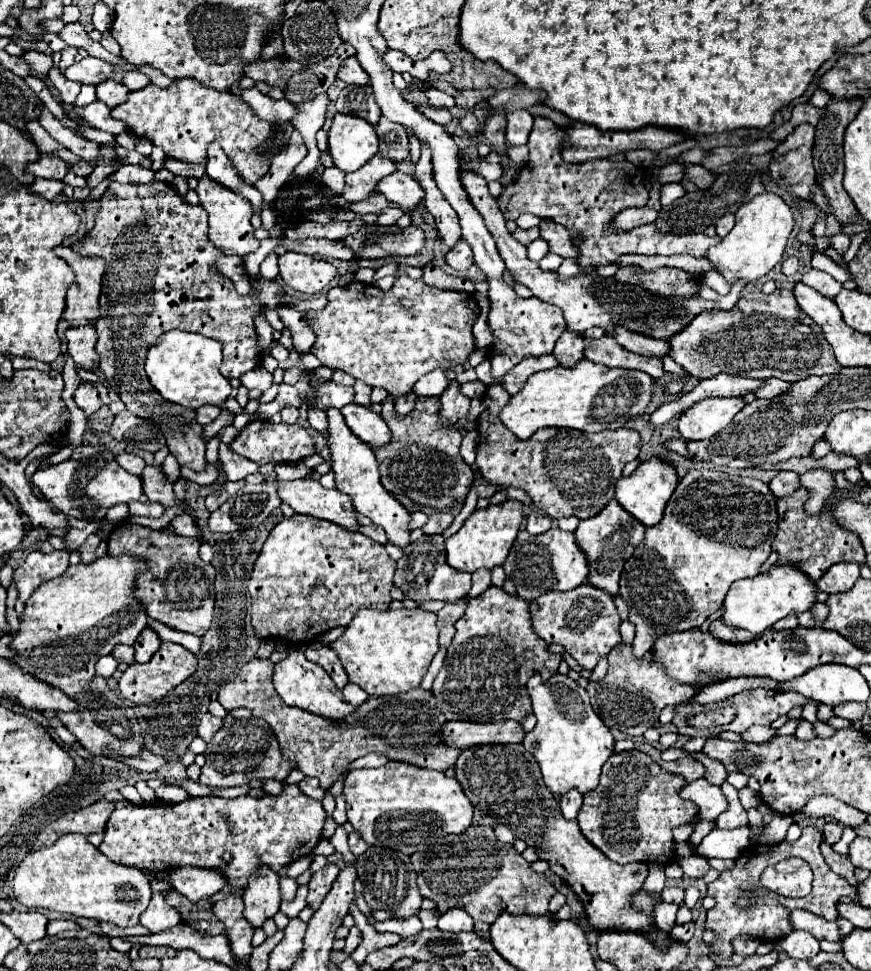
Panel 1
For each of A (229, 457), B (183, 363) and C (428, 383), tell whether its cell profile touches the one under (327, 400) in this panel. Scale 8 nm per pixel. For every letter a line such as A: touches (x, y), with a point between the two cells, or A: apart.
A: apart
B: apart
C: apart

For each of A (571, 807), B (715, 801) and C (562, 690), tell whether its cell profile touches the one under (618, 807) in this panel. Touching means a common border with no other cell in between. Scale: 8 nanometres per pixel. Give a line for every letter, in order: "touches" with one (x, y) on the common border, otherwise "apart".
A: touches (580, 808)
B: touches (688, 799)
C: touches (600, 774)

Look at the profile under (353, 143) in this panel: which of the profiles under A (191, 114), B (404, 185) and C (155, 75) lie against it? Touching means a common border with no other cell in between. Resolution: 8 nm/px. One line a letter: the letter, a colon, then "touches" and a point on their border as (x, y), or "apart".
A: apart
B: apart
C: apart

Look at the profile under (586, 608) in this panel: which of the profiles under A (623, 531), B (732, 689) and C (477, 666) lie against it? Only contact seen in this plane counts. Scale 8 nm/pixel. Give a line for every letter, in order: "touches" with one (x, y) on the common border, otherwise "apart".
A: touches (600, 589)
B: apart
C: touches (531, 626)

